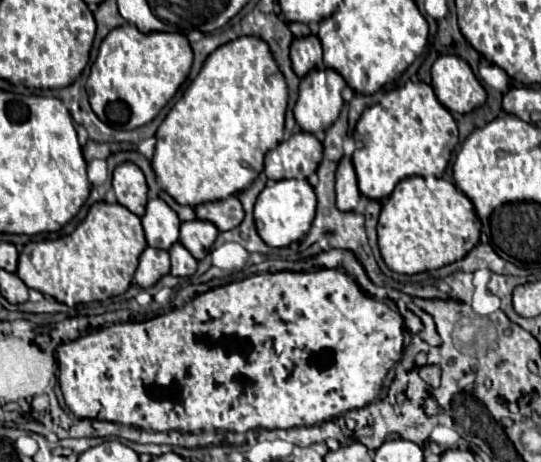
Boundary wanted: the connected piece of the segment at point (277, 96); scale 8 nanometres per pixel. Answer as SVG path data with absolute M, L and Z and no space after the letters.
M240 37L218 47L204 61L202 71L170 109L156 131L156 149L150 159L156 181L180 205L196 207L200 203L220 201L248 189L264 167L264 153L282 141L288 87L268 45L258 37Z

